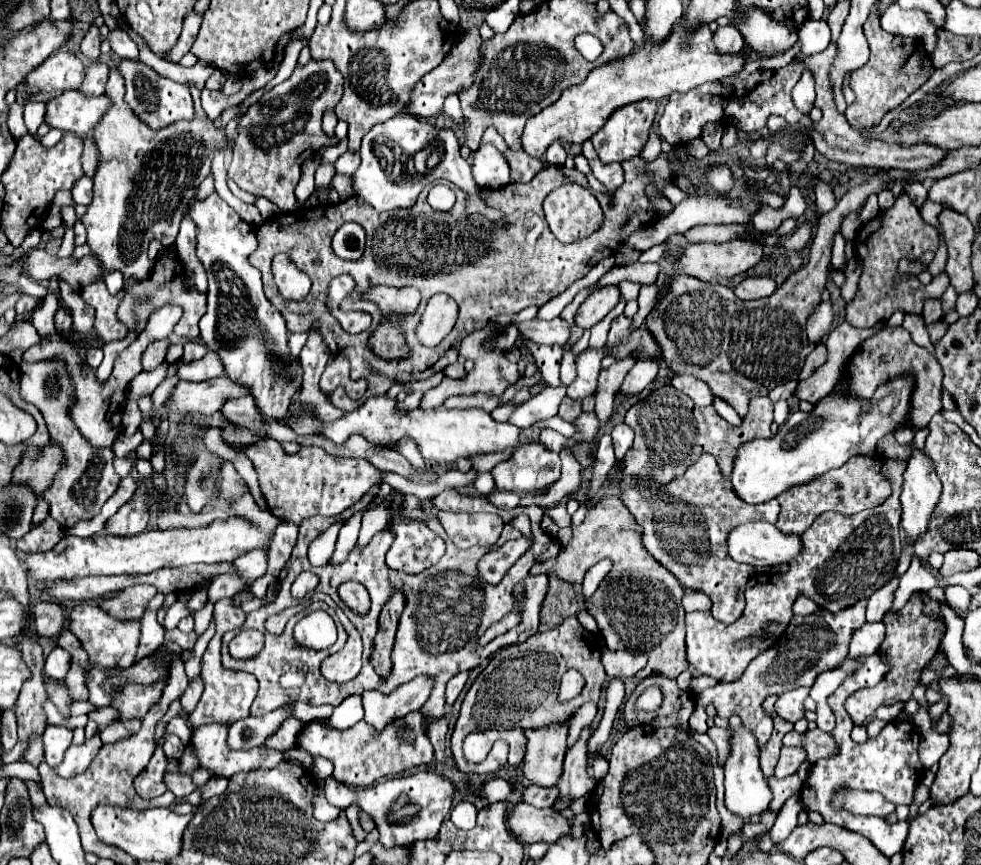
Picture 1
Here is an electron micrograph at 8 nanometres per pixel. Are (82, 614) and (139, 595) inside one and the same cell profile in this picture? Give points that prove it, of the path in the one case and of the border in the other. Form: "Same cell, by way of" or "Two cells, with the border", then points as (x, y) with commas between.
Two cells, with the border (98, 604), (103, 611), (106, 611), (108, 614), (110, 614), (111, 617), (119, 619), (119, 621), (142, 618)

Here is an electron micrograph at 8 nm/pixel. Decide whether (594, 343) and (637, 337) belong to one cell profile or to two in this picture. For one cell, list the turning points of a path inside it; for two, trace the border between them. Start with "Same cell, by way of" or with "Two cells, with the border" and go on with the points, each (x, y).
Two cells, with the border (605, 347), (606, 342), (608, 341), (608, 332), (610, 331), (612, 320), (615, 320), (616, 318), (618, 318), (618, 316), (621, 316), (623, 314)

